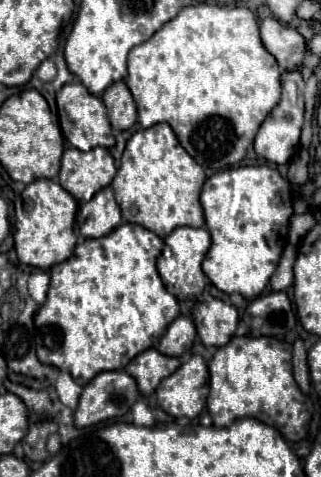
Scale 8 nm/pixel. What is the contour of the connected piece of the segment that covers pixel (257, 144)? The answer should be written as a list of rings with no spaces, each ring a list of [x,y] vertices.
[[[300,71],[282,73],[282,99],[270,111],[270,115],[258,129],[258,135],[254,141],[254,151],[258,157],[264,157],[266,161],[272,161],[276,165],[284,165],[296,155],[296,151],[300,147],[300,131],[302,131],[302,123],[304,123],[304,93],[302,93],[302,89],[304,89],[304,79],[302,79]]]

